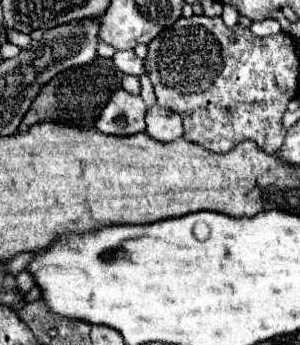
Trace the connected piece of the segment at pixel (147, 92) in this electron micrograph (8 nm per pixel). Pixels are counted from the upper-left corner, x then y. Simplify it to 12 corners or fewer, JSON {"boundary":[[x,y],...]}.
{"boundary":[[140,76],[142,92],[146,106],[156,104],[154,88],[146,76]]}

